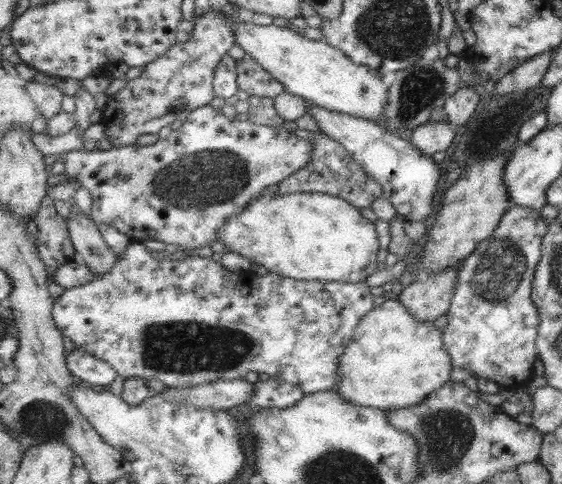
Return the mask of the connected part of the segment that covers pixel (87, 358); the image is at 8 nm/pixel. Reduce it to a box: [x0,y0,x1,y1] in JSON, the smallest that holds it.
[67,347,116,386]

